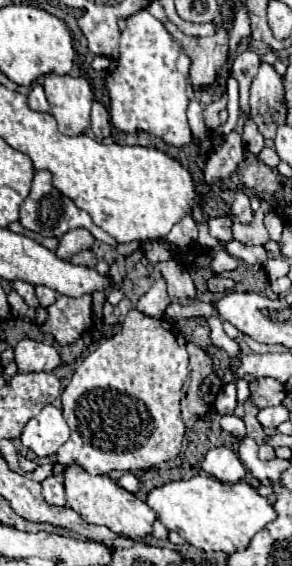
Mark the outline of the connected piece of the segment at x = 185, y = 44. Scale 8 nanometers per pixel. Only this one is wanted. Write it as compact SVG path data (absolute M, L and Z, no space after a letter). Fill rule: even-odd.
M223 17L221 23L217 23L217 33L211 37L191 37L185 35L183 31L177 29L175 23L171 23L169 19L165 21L167 31L181 43L181 47L185 49L185 53L191 57L191 85L193 89L211 85L215 81L217 69L221 65L227 63L227 43L229 43L229 35L225 29L225 19Z

